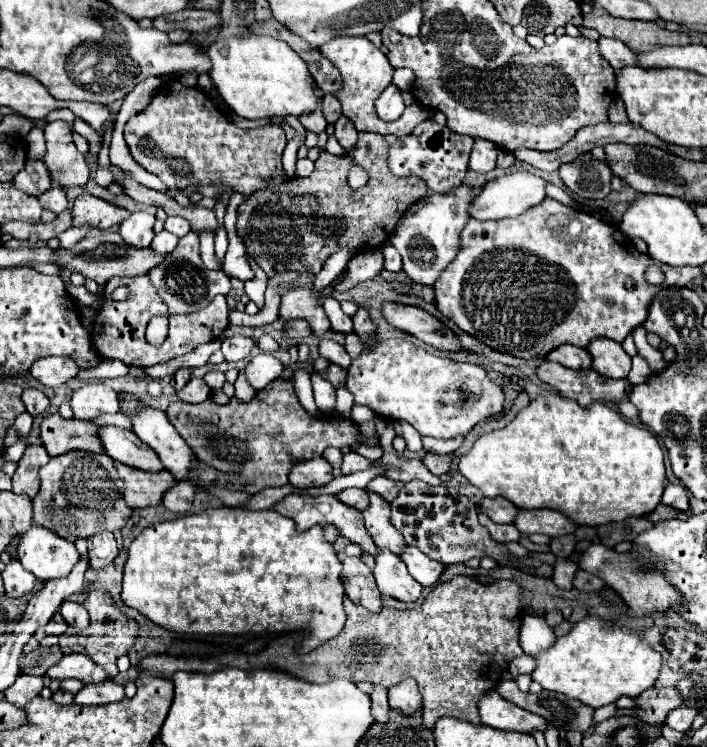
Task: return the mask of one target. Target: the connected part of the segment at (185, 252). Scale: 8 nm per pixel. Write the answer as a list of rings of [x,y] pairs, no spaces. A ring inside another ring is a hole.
[[[188,232],[184,238],[180,238],[176,250],[170,252],[166,262],[160,262],[160,266],[154,266],[148,272],[152,286],[156,286],[160,298],[172,310],[172,314],[192,314],[196,310],[202,310],[212,302],[218,294],[230,292],[230,276],[222,270],[208,270],[200,258],[200,240],[198,234]]]

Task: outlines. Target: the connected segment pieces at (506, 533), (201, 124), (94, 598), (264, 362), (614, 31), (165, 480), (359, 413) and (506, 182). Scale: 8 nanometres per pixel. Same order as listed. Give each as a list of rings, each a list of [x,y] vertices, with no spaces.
[[[480,514],[480,524],[490,530],[492,538],[494,538],[496,542],[508,544],[508,542],[518,542],[518,540],[520,540],[520,532],[516,530],[514,524],[496,524],[496,522],[492,522],[486,514]]]
[[[171,81],[164,82],[148,108],[126,122],[124,138],[132,158],[150,174],[158,176],[170,190],[208,184],[222,188],[220,194],[230,198],[234,192],[250,196],[260,188],[268,188],[268,178],[282,182],[284,168],[280,158],[286,148],[284,130],[278,124],[242,130],[212,102],[208,110],[206,102],[200,90],[194,92],[171,85]]]
[[[92,590],[84,608],[90,614],[90,626],[80,632],[82,636],[138,636],[138,624],[124,616],[102,590]]]
[[[260,354],[260,356],[250,358],[250,362],[244,368],[244,374],[246,374],[248,384],[258,392],[264,386],[268,386],[272,380],[276,380],[282,370],[284,366],[280,364],[280,360],[276,360],[270,354]]]
[[[594,8],[590,14],[586,14],[584,26],[598,30],[600,36],[616,38],[616,40],[624,42],[634,52],[652,50],[652,46],[686,46],[686,44],[690,44],[690,38],[682,32],[668,32],[668,30],[660,28],[656,22],[614,18],[602,8]]]
[[[116,462],[116,470],[124,482],[122,498],[130,508],[148,508],[158,506],[162,496],[176,484],[174,476],[168,470],[162,472],[144,472],[126,464]]]
[[[354,404],[354,406],[352,406],[352,412],[350,412],[350,418],[352,418],[356,424],[362,424],[362,422],[366,422],[366,420],[374,420],[374,412],[372,412],[368,406]]]
[[[512,172],[488,182],[470,206],[470,218],[514,218],[546,198],[546,182],[530,172]]]

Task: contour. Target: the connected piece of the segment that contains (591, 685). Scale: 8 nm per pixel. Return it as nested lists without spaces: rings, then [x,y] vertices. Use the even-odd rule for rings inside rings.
[[[586,616],[570,634],[556,640],[556,644],[538,656],[538,666],[532,672],[544,690],[566,694],[592,708],[616,702],[620,696],[638,698],[644,690],[652,688],[658,680],[662,660],[648,644],[636,634],[620,630],[610,620]]]

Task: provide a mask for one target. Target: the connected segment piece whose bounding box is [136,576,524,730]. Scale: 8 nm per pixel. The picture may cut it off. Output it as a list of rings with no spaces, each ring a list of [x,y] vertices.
[[[454,576],[428,592],[422,606],[412,610],[382,608],[378,614],[370,614],[350,598],[344,598],[344,606],[348,618],[342,632],[308,654],[296,654],[296,636],[286,634],[276,638],[276,650],[268,650],[266,660],[240,652],[236,652],[236,656],[220,654],[218,658],[150,654],[140,660],[136,670],[170,680],[178,670],[216,672],[224,666],[240,670],[272,668],[316,684],[346,678],[354,684],[372,682],[384,688],[396,686],[404,678],[414,678],[424,698],[422,722],[430,730],[442,716],[480,724],[478,700],[498,686],[508,662],[524,654],[518,640],[522,624],[522,586],[514,580],[482,584],[474,576]]]

